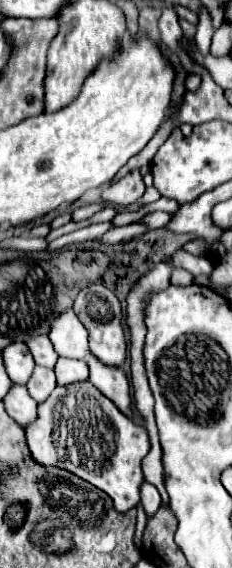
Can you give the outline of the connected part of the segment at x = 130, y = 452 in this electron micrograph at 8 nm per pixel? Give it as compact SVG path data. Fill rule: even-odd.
M89 381L57 387L43 403L37 405L37 419L25 427L25 433L27 433L27 445L37 463L67 469L77 477L93 483L97 489L105 491L113 499L115 509L119 513L125 513L139 503L139 487L143 483L141 459L149 453L149 435L145 427L137 425L131 417L121 413L115 407L115 403L111 403L111 399L107 399Z

